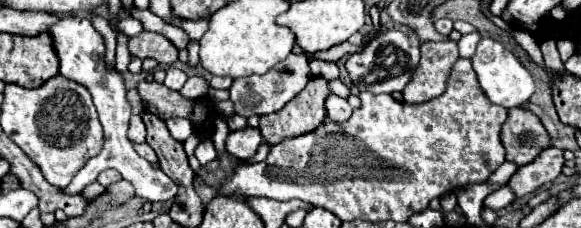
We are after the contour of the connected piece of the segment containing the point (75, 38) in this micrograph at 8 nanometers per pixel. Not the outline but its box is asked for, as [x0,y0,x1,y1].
[50,16,176,202]

